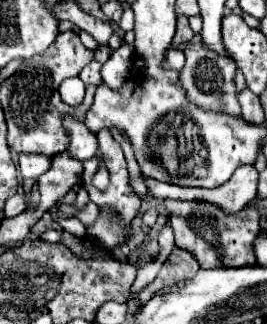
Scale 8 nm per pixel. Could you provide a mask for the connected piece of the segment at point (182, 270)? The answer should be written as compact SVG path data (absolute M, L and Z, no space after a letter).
M174 249L172 255L164 261L158 277L148 287L144 287L144 291L140 295L140 301L148 301L154 295L154 291L160 291L160 289L164 289L164 287L168 287L168 285L172 285L176 281L194 277L198 273L198 269L200 267L198 267L196 259L188 251Z

